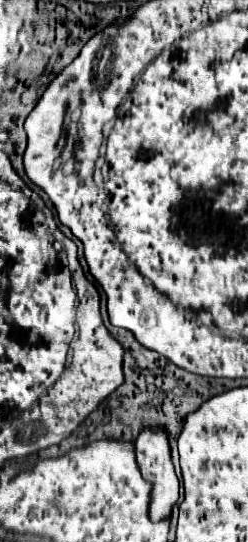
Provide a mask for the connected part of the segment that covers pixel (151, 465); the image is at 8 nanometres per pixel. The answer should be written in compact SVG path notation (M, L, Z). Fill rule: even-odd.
M147 429L141 431L141 435L135 441L135 453L137 453L137 463L143 469L143 477L151 483L151 501L149 501L149 519L161 521L171 517L171 509L179 499L179 479L175 475L173 463L171 463L171 451L167 443L167 435L161 429Z

